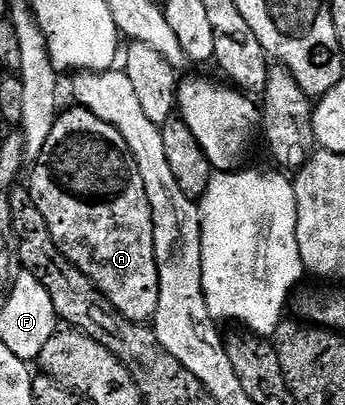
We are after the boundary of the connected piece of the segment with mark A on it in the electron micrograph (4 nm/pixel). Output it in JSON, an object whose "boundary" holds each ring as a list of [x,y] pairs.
{"boundary":[[[72,106],[69,112],[61,111],[54,122],[54,130],[50,130],[50,138],[46,138],[46,146],[42,146],[42,154],[31,165],[32,177],[26,181],[28,192],[32,195],[34,206],[42,218],[46,218],[48,233],[54,238],[58,250],[66,259],[73,264],[82,274],[86,274],[92,280],[92,285],[122,313],[126,318],[130,318],[139,324],[148,324],[155,317],[158,310],[158,262],[154,254],[154,218],[152,217],[152,207],[150,198],[146,198],[146,186],[142,182],[142,174],[138,174],[138,162],[130,154],[130,146],[126,146],[126,138],[110,126],[110,122],[102,122],[94,114],[90,114],[85,108]]]}

